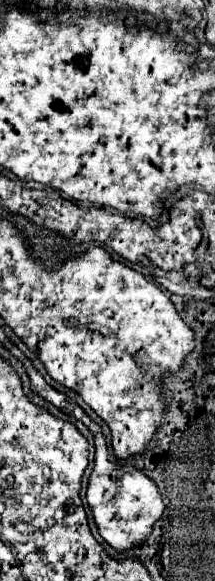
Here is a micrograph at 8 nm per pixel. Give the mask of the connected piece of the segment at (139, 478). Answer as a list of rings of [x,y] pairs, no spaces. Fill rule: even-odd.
[[[93,431],[93,439],[95,439],[95,467],[89,477],[91,487],[87,489],[87,503],[93,511],[93,519],[95,519],[95,525],[99,527],[101,537],[113,549],[125,551],[145,541],[145,537],[151,533],[153,523],[163,513],[163,501],[157,491],[157,485],[145,473],[141,473],[135,465],[127,463],[127,467],[133,473],[113,473],[113,461],[109,461],[105,437]]]

